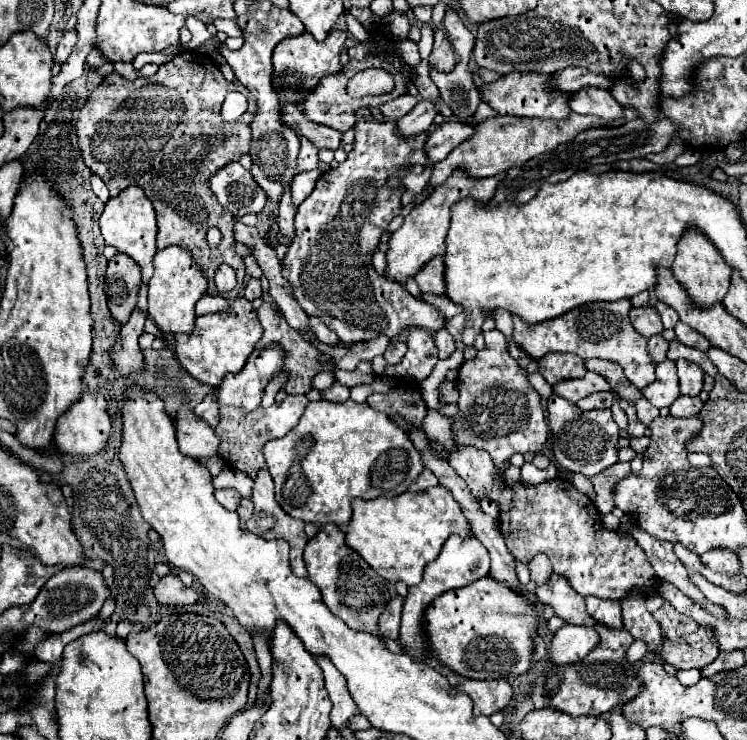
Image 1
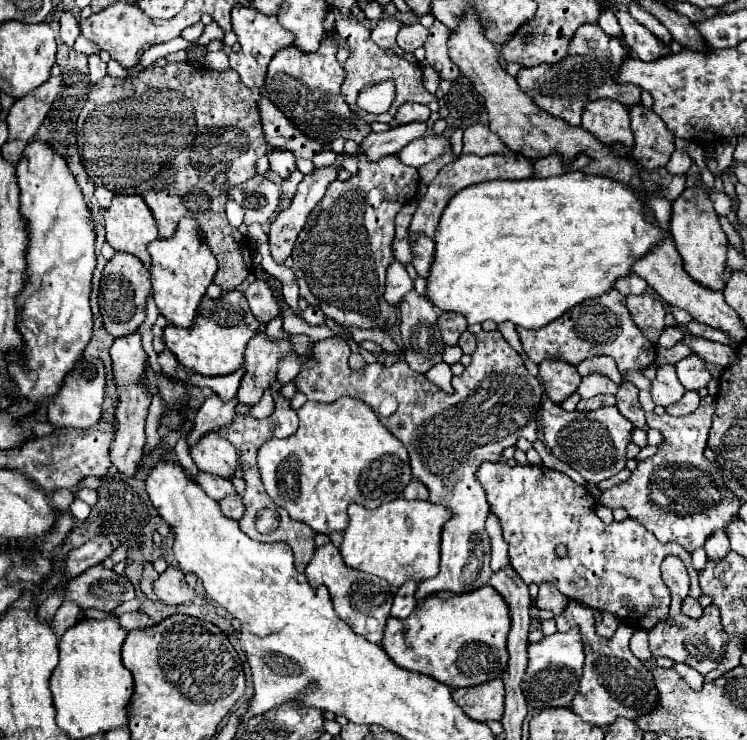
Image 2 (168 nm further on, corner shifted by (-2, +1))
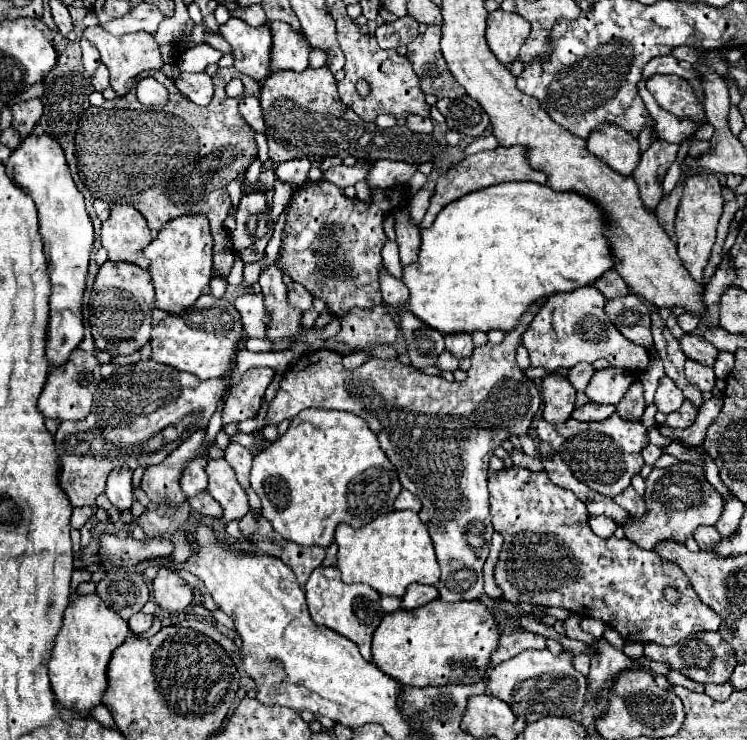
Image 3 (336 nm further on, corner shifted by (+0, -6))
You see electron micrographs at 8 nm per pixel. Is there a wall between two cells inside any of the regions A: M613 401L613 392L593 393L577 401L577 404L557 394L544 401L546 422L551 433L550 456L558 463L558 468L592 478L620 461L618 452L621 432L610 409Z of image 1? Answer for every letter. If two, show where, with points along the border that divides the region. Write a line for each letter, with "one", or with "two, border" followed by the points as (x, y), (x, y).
A: two, border (577, 404), (581, 410), (609, 408)

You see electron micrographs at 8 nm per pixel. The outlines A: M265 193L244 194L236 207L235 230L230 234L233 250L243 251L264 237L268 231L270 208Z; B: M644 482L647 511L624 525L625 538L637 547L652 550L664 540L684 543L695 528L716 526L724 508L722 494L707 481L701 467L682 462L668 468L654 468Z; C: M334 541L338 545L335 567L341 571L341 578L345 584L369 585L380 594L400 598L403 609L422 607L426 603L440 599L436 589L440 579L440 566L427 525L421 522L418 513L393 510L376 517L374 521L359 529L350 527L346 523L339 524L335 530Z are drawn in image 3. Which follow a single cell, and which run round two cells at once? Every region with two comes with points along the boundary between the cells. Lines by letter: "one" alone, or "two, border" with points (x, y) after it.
A: one
B: one
C: two, border (435, 586), (413, 582), (405, 589), (401, 598)

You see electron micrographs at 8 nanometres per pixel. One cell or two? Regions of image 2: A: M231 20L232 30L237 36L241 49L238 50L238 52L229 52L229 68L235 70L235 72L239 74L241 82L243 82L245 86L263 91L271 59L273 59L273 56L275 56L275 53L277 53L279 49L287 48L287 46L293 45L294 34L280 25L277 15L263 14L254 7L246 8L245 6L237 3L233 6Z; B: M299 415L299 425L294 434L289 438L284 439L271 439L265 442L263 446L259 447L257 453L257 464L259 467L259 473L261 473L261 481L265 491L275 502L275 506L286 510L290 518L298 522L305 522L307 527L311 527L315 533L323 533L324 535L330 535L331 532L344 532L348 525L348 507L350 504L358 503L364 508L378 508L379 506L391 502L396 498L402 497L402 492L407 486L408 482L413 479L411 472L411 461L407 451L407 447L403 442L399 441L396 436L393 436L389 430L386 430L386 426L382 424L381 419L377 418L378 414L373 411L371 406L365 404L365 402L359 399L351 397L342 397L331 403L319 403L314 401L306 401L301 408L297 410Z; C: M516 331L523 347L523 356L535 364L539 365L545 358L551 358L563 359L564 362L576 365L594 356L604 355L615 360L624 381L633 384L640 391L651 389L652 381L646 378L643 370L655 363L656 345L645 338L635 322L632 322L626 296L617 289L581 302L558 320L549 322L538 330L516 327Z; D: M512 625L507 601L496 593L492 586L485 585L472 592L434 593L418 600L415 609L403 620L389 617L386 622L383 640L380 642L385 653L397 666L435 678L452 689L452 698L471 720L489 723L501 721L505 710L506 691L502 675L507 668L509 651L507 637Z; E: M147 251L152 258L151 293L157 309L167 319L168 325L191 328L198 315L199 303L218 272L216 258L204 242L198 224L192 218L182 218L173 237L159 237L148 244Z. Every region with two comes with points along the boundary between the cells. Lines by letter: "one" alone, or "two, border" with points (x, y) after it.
A: one
B: one
C: one
D: two, border (501, 679), (497, 677), (471, 686), (452, 689)
E: one

